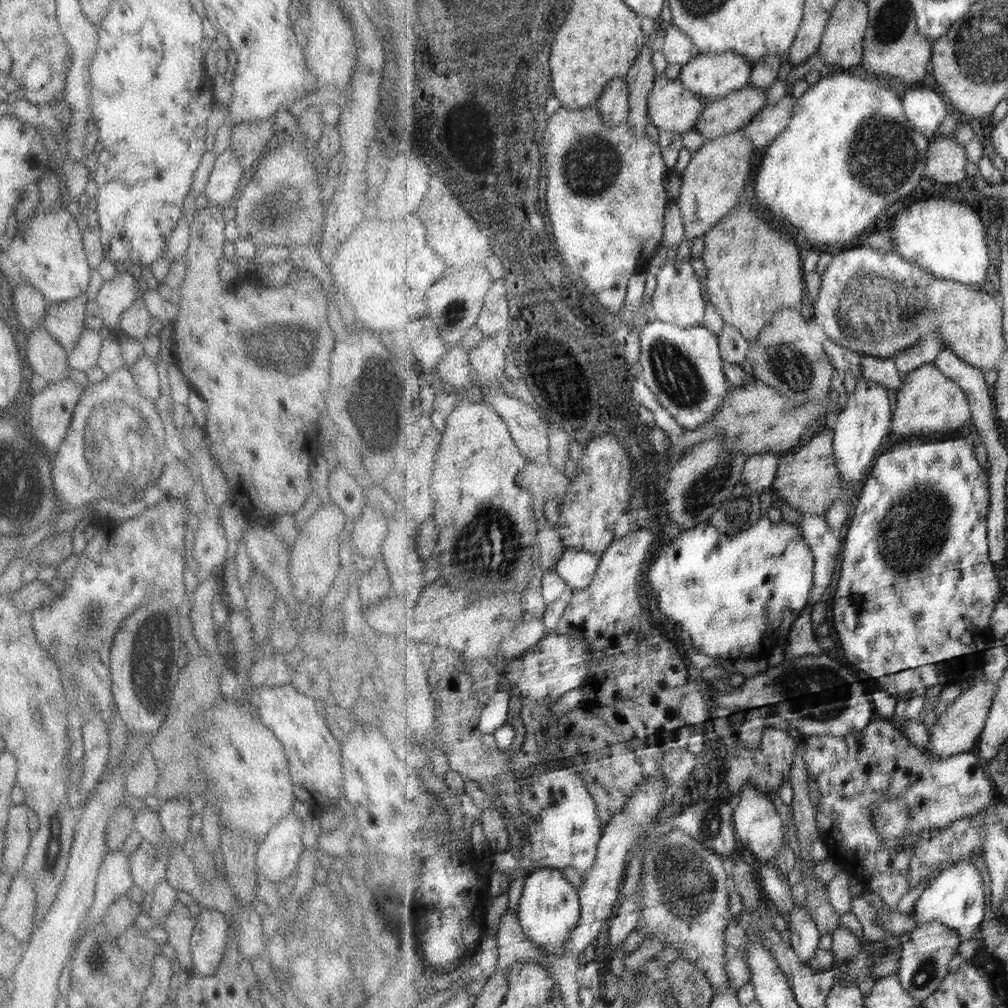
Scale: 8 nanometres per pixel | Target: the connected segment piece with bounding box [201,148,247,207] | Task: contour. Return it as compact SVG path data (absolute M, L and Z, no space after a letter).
M230 148L216 155L212 167L201 194L205 195L208 204L225 207L231 202L231 196L241 187L247 175L241 171L234 152Z

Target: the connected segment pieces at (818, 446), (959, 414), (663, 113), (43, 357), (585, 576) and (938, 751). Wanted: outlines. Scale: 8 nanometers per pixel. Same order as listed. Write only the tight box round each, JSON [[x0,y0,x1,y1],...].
[[770,428,845,515],[893,362,971,434],[648,72,706,134],[25,326,68,385],[554,548,601,590],[923,673,997,758]]

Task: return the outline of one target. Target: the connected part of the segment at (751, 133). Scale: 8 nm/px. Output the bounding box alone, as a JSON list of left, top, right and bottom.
[743,92,798,148]

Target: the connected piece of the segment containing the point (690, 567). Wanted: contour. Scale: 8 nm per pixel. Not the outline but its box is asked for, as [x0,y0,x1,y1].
[647,515,814,667]

